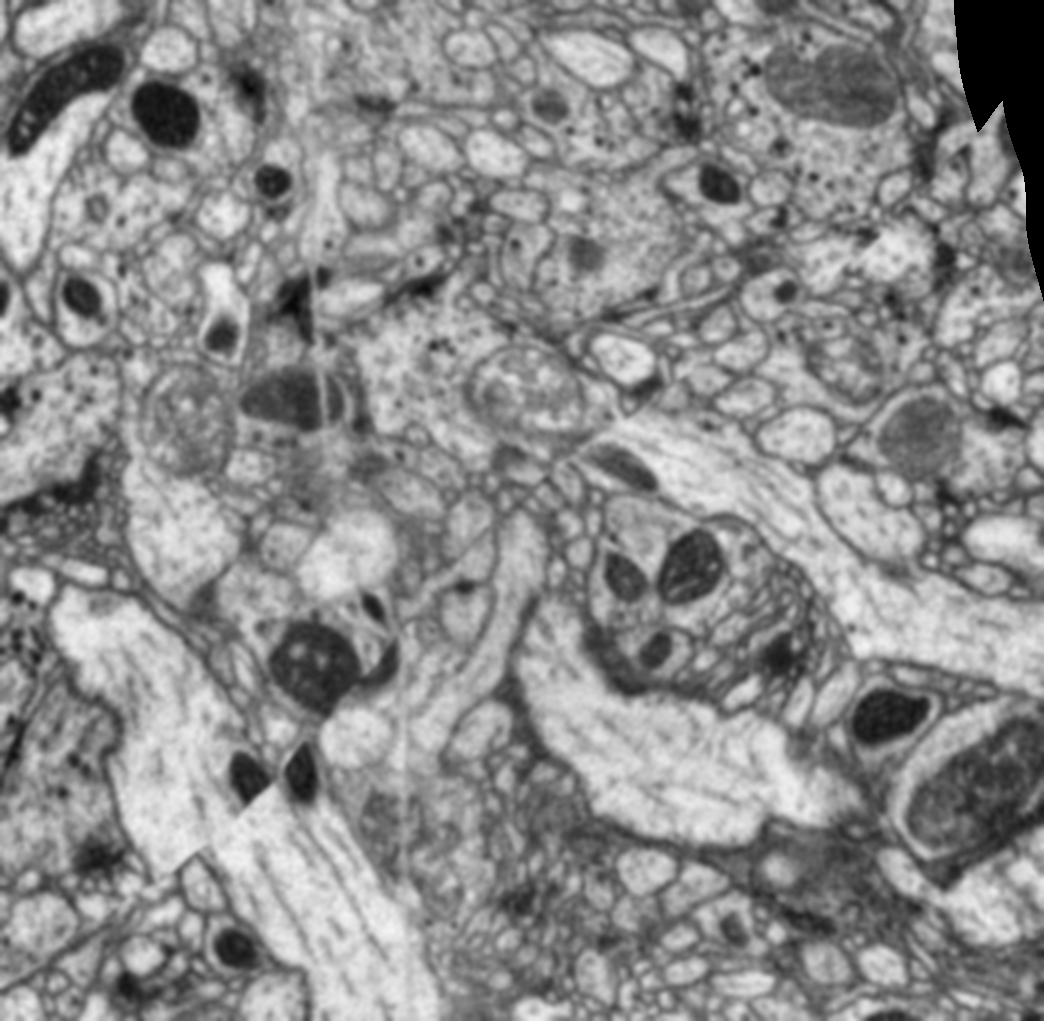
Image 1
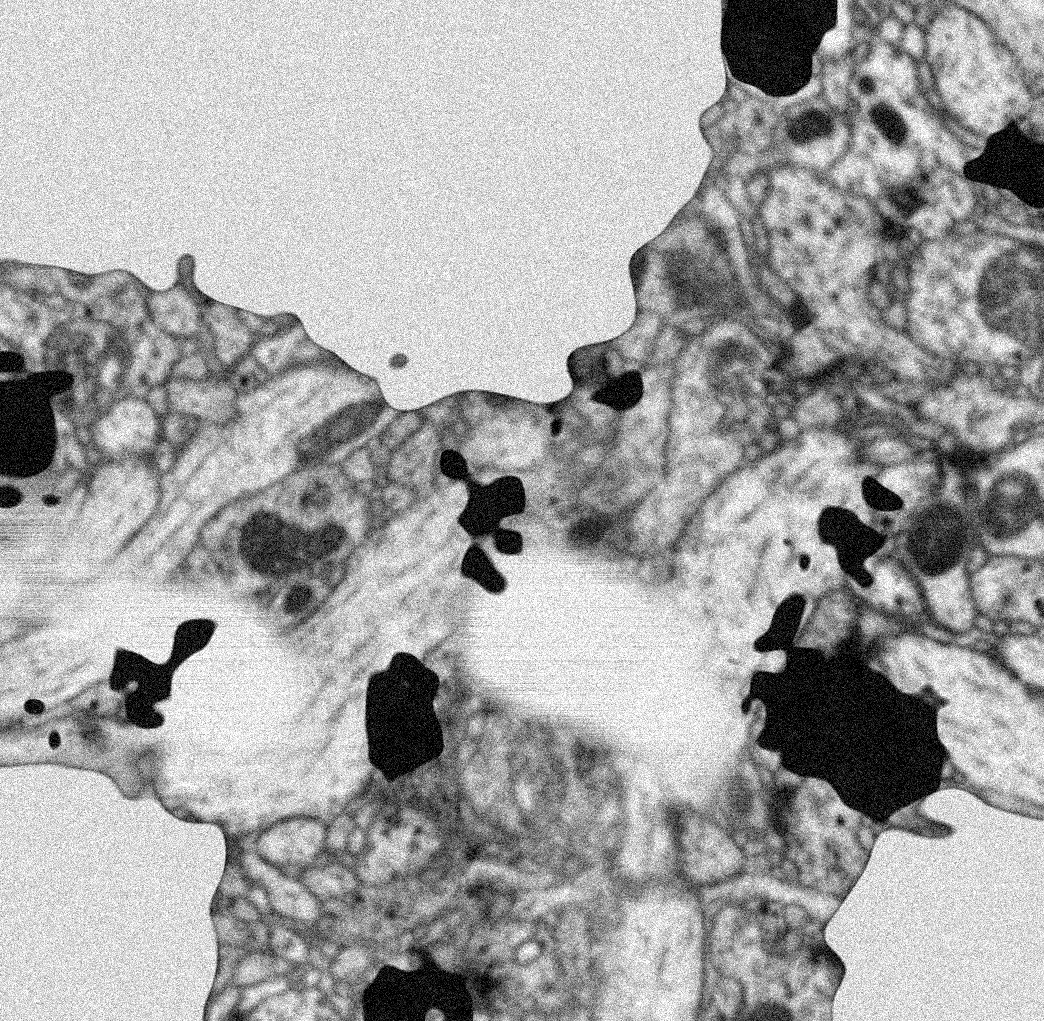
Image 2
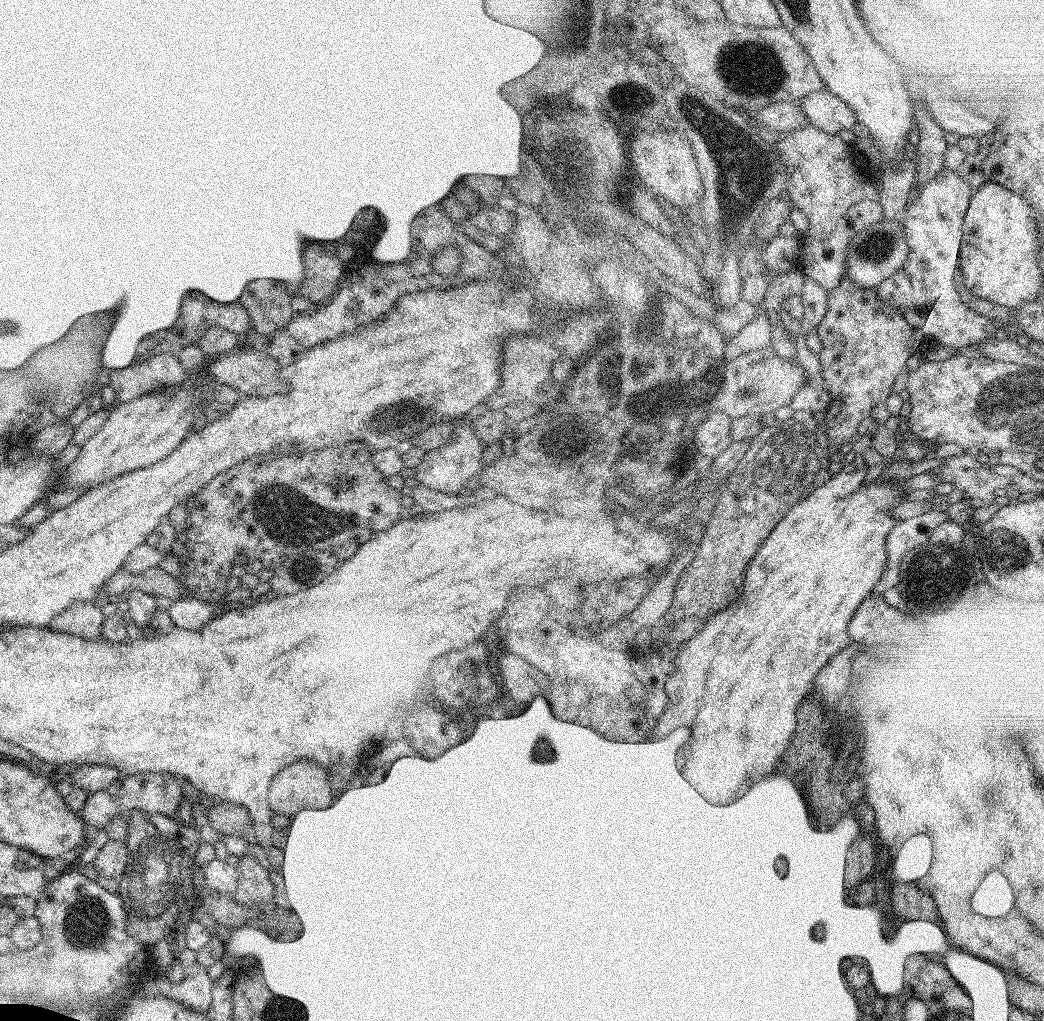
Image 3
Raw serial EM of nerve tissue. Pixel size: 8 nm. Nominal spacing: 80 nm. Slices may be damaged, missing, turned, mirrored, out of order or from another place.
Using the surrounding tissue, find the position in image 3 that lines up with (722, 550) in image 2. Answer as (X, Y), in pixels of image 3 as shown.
(758, 590)

